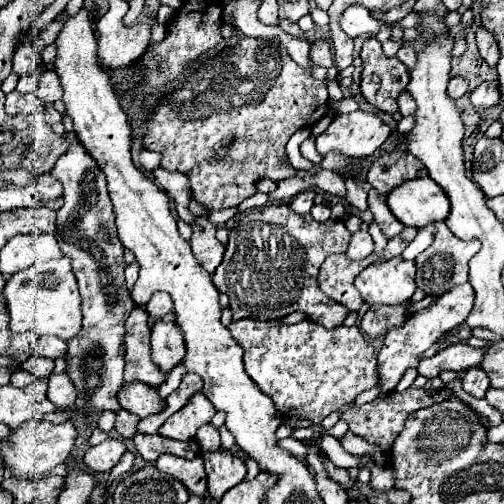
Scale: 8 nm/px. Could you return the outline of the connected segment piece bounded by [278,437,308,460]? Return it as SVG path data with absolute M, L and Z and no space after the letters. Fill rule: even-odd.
M288 437L288 438L279 440L278 445L281 448L289 451L299 460L303 460L304 458L306 458L308 454L307 447L303 443L301 443L299 440L293 437Z

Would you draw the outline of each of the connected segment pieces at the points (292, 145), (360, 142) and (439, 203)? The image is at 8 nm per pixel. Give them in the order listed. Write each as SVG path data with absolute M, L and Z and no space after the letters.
M306 127L298 130L295 134L291 136L286 144L286 153L290 164L295 169L304 169L309 172L317 172L319 170L319 164L308 161L303 158L300 153L301 143L311 135L311 128Z
M357 110L357 112L333 118L331 126L317 136L317 152L321 156L327 156L329 152L339 152L343 156L373 156L373 152L383 146L389 134L391 134L391 128L383 124L375 114Z
M415 178L387 194L387 204L395 218L413 228L443 222L449 214L449 198L431 178Z

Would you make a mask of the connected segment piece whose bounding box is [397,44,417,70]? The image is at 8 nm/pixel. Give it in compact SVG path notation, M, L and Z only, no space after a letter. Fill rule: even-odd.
M407 44L407 46L401 46L401 50L397 52L397 58L401 58L403 62L405 62L405 66L411 70L417 62L415 62L415 58L417 58L417 54L413 52L413 48Z

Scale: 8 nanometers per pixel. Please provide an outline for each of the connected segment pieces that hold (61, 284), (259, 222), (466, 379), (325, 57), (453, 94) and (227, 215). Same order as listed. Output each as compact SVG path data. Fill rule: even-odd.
M69 258L33 264L27 270L13 274L5 284L5 298L11 316L9 328L13 332L31 330L39 336L57 336L67 342L81 330L81 296Z
M269 204L263 210L245 214L235 224L235 228L231 228L223 260L213 274L213 284L217 286L219 292L225 292L229 296L233 320L241 320L241 318L277 320L291 312L303 312L311 322L317 322L325 328L337 328L343 324L349 310L341 308L341 304L329 300L329 296L325 296L319 290L317 272L329 254L339 254L347 250L349 238L351 232L345 228L343 220L315 222L311 214L297 216L295 212L289 212L287 204Z
M469 368L463 376L463 390L475 398L483 398L489 388L489 378L481 368Z
M317 40L311 44L311 60L315 64L321 64L321 66L333 66L333 58L331 58L331 50L329 50L329 44L325 40Z
M451 78L451 82L449 82L449 88L447 88L447 94L449 94L449 98L457 100L457 98L461 98L465 92L467 92L467 82L465 82L463 78Z
M237 207L222 209L219 211L212 211L209 214L210 221L216 226L224 226L228 220L234 217L237 212Z

